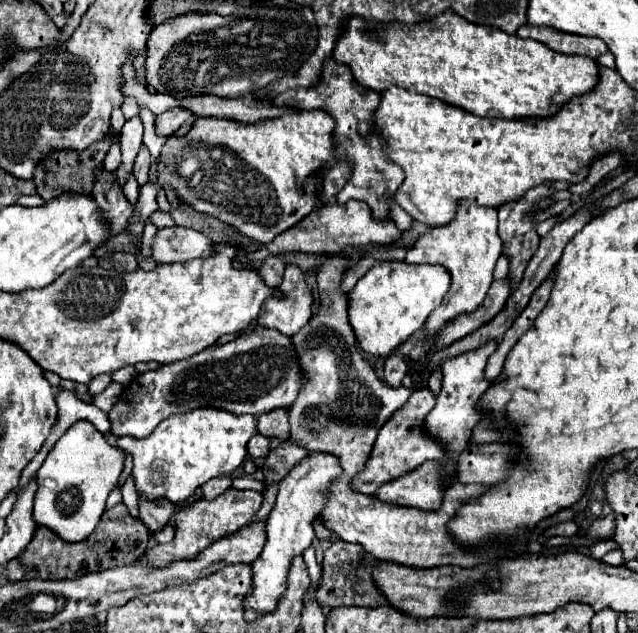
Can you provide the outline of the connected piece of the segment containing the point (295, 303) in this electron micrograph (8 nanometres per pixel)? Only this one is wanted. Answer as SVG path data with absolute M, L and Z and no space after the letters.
M287 264L279 290L283 290L285 300L267 302L267 314L259 318L257 324L263 328L275 328L287 336L295 336L311 320L313 304L313 296L295 264Z

